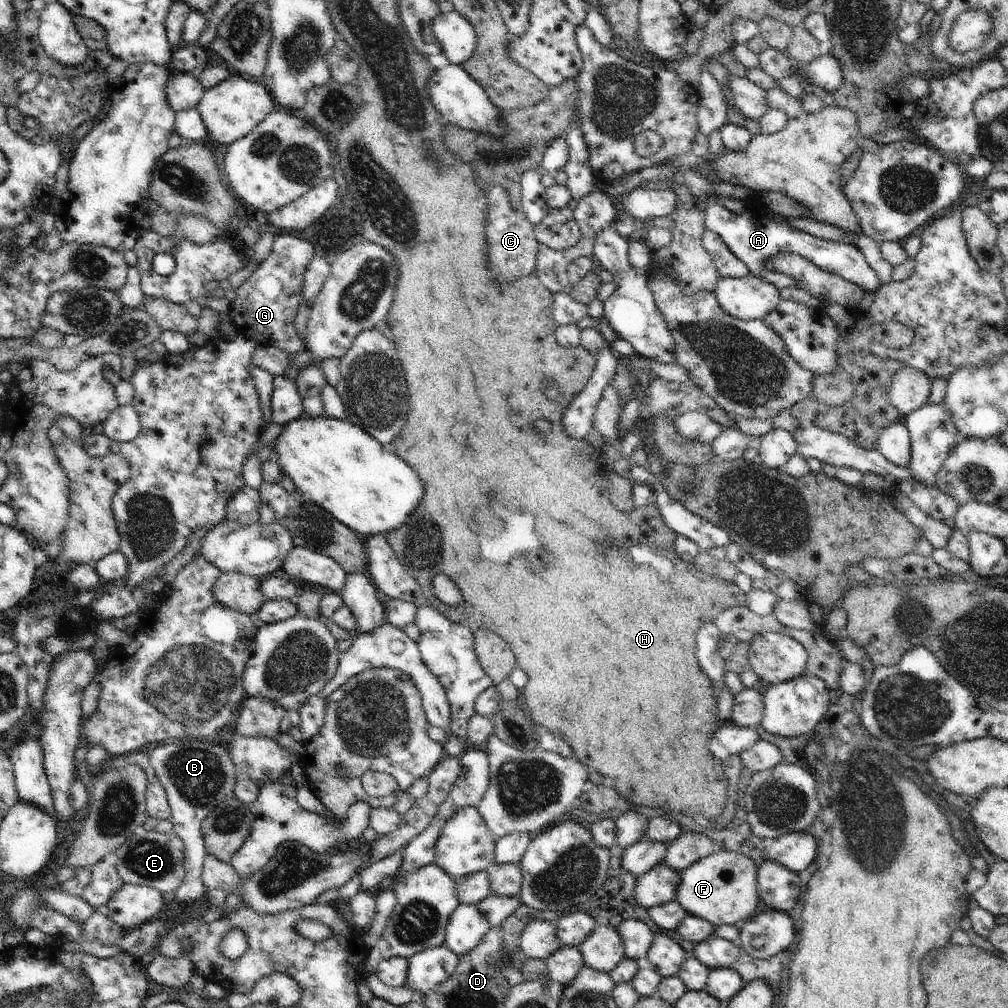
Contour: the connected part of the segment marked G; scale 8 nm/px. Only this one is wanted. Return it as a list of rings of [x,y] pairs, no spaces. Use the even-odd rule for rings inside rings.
[[[288,233],[275,236],[268,258],[263,260],[257,270],[253,271],[250,277],[235,290],[235,298],[230,302],[228,315],[238,335],[256,339],[260,345],[277,346],[286,353],[299,353],[299,350],[306,347],[296,334],[294,318],[296,318],[296,312],[301,303],[304,273],[315,255],[314,247],[310,242]]]

